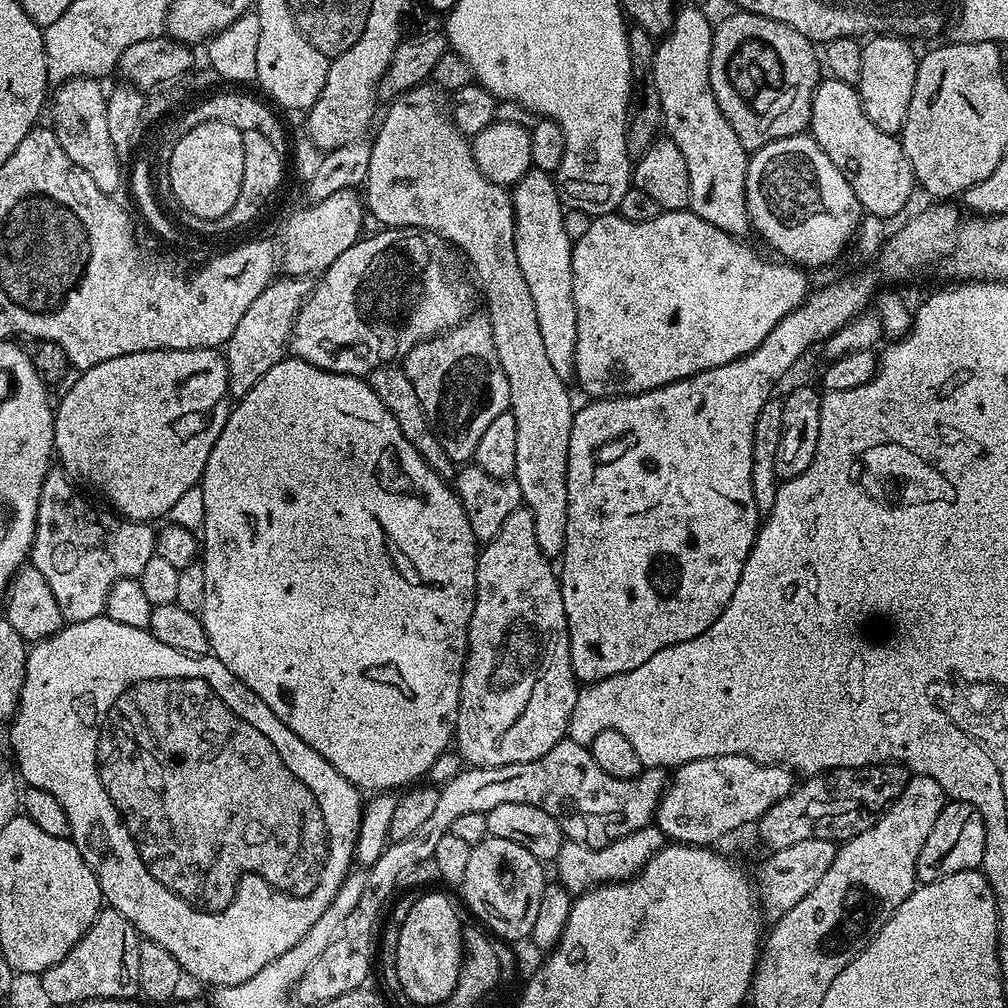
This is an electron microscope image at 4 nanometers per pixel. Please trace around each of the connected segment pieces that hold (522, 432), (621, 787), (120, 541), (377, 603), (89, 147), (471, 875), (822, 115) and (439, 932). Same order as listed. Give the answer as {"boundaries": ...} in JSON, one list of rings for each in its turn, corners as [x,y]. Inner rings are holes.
{"boundaries":[[[[425,82],[401,92],[387,105],[388,113],[376,132],[376,140],[371,141],[366,208],[376,219],[377,225],[422,228],[429,234],[435,234],[441,241],[461,248],[465,258],[472,263],[476,280],[480,283],[480,292],[488,303],[486,319],[492,327],[494,350],[502,362],[502,370],[510,386],[510,410],[516,419],[518,434],[514,478],[520,487],[520,499],[534,518],[538,546],[546,557],[559,557],[564,550],[564,531],[568,521],[568,451],[574,415],[572,400],[568,397],[569,385],[558,378],[558,374],[554,374],[554,366],[550,366],[546,345],[542,343],[542,330],[538,330],[534,298],[530,298],[530,286],[526,286],[526,278],[522,278],[522,270],[518,266],[514,250],[516,216],[512,212],[512,197],[501,185],[488,180],[478,170],[472,157],[469,137],[456,129],[453,117],[444,113],[444,104],[446,108],[445,93]]],[[[570,738],[558,741],[546,755],[534,762],[507,764],[493,768],[465,767],[454,778],[443,781],[438,791],[436,809],[431,812],[428,821],[416,833],[410,834],[410,838],[389,843],[378,858],[378,862],[374,862],[367,869],[366,890],[362,890],[362,898],[358,906],[354,906],[353,912],[346,917],[346,923],[342,925],[338,938],[334,938],[334,942],[326,946],[326,950],[322,953],[324,960],[317,958],[311,964],[310,970],[306,970],[306,974],[302,974],[302,978],[294,985],[295,1003],[319,1006],[322,1002],[330,1002],[330,998],[338,998],[338,994],[346,994],[351,989],[351,985],[358,983],[359,980],[363,980],[366,985],[369,983],[369,979],[364,977],[364,972],[372,976],[374,970],[368,966],[368,956],[378,956],[378,952],[373,950],[372,946],[380,942],[382,917],[385,915],[386,905],[393,899],[392,891],[396,888],[396,879],[406,875],[411,868],[432,860],[439,840],[449,832],[454,818],[475,812],[487,814],[490,810],[494,810],[494,806],[506,806],[506,802],[522,802],[526,806],[538,806],[538,810],[546,810],[546,814],[550,814],[554,822],[558,822],[561,832],[571,843],[584,844],[587,840],[604,840],[608,844],[613,844],[615,840],[626,838],[626,834],[634,834],[638,830],[649,827],[655,821],[656,808],[660,804],[660,796],[667,788],[669,779],[669,773],[664,768],[644,768],[632,780],[610,778],[610,774],[606,774],[598,767],[598,762],[594,762],[591,751],[585,745],[574,742]]],[[[49,467],[44,475],[36,533],[30,553],[31,567],[37,568],[42,578],[46,578],[54,594],[54,602],[58,602],[58,610],[62,610],[65,621],[73,624],[105,615],[104,603],[112,584],[119,580],[139,578],[142,566],[146,566],[146,562],[150,562],[150,558],[156,555],[157,533],[157,529],[151,523],[130,520],[115,511],[103,512],[102,509],[95,508],[75,486],[77,487],[63,468]]],[[[285,358],[279,360],[274,366],[270,366],[270,370],[266,370],[266,374],[262,374],[259,382],[246,395],[235,401],[234,407],[228,413],[228,421],[222,426],[222,434],[218,434],[218,442],[214,442],[214,450],[210,450],[210,458],[206,462],[199,485],[202,488],[205,503],[205,518],[202,527],[202,563],[206,578],[206,592],[202,598],[202,606],[198,615],[206,630],[211,655],[220,660],[222,666],[226,666],[226,670],[230,670],[230,674],[234,674],[234,678],[238,678],[251,692],[258,694],[258,698],[262,698],[262,702],[266,702],[266,706],[270,706],[270,710],[274,710],[274,714],[278,714],[280,721],[290,730],[294,730],[294,734],[298,734],[298,738],[302,738],[302,742],[306,742],[306,746],[318,750],[318,754],[322,754],[322,758],[326,758],[326,762],[330,762],[330,766],[334,766],[334,770],[338,770],[338,774],[342,774],[342,778],[346,778],[357,788],[361,790],[367,790],[367,788],[396,790],[392,788],[401,787],[400,789],[403,789],[405,786],[419,781],[416,780],[419,776],[427,777],[431,773],[436,759],[442,753],[449,751],[454,740],[458,702],[460,701],[460,679],[464,673],[464,659],[468,656],[468,627],[470,626],[470,618],[474,614],[474,602],[476,601],[478,542],[474,538],[474,530],[470,530],[470,522],[466,518],[466,512],[453,485],[445,477],[437,474],[422,458],[422,454],[418,454],[418,450],[414,450],[414,446],[410,442],[406,442],[406,434],[402,434],[394,414],[390,414],[390,410],[386,410],[386,406],[382,406],[382,398],[378,398],[378,394],[374,394],[367,379],[338,374],[337,372],[327,372],[310,362],[295,358]]],[[[77,76],[67,80],[65,84],[51,93],[52,133],[58,138],[58,146],[66,150],[66,158],[74,162],[74,166],[82,166],[90,178],[94,178],[94,186],[109,194],[116,194],[120,188],[120,157],[114,150],[114,142],[110,142],[110,129],[106,122],[106,106],[108,97],[101,81],[87,76]]],[[[485,836],[482,842],[472,845],[470,863],[466,865],[466,878],[462,885],[464,900],[489,933],[513,942],[530,934],[542,903],[545,865],[526,846],[509,842],[506,838]]],[[[831,78],[821,79],[812,99],[810,134],[818,146],[826,150],[830,162],[838,166],[867,215],[888,222],[911,202],[912,191],[917,191],[918,185],[903,143],[896,136],[878,130],[878,126],[866,118],[859,91],[853,85]]],[[[440,892],[417,895],[402,923],[398,936],[396,970],[403,998],[416,1004],[439,1006],[454,990],[460,977],[460,962],[464,955],[462,923],[452,900]]]]}

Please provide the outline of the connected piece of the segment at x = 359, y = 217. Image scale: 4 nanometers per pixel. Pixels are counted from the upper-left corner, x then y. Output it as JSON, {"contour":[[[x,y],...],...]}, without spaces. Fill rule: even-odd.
{"contour":[[[353,189],[338,190],[330,198],[309,203],[300,208],[280,228],[278,240],[278,264],[289,277],[312,278],[322,274],[345,250],[350,250],[361,239],[365,213],[362,200]],[[361,208],[361,212],[360,212]],[[313,275],[313,276],[312,276]]]}

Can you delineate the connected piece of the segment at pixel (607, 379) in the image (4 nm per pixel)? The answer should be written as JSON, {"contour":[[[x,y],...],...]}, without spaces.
{"contour":[[[664,210],[660,215],[650,218],[650,222],[631,224],[625,216],[609,214],[597,216],[592,224],[572,245],[572,269],[574,270],[574,306],[576,307],[576,345],[574,346],[575,383],[580,383],[588,398],[611,398],[614,396],[637,396],[640,392],[649,392],[667,384],[690,378],[699,372],[711,368],[721,368],[746,354],[750,354],[786,318],[791,312],[805,303],[804,295],[808,292],[808,280],[793,263],[779,262],[771,264],[763,260],[756,252],[751,252],[737,237],[710,226],[698,214],[691,210]]]}

